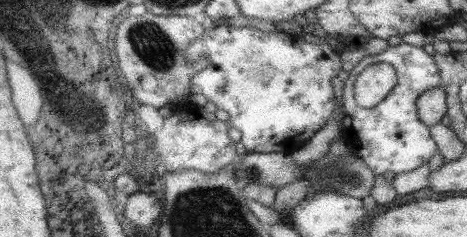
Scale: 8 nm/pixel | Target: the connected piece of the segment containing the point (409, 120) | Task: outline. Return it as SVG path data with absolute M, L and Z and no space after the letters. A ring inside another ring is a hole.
M405 43L397 46L389 45L379 54L364 57L345 78L342 99L344 104L342 136L351 151L361 157L376 176L383 175L385 172L393 172L395 175L411 172L435 156L438 146L433 140L430 127L421 122L416 103L423 92L440 86L441 76L433 56L425 52L423 47ZM376 63L393 65L396 70L396 85L383 102L379 102L373 108L363 108L355 101L353 84L358 74Z

